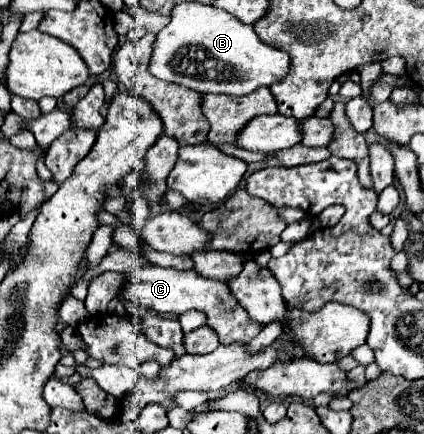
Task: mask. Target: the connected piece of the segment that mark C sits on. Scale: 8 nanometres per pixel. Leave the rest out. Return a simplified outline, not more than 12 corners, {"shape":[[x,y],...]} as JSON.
{"shape":[[146,264],[118,294],[138,308],[202,310],[220,344],[262,326],[222,282]]}

